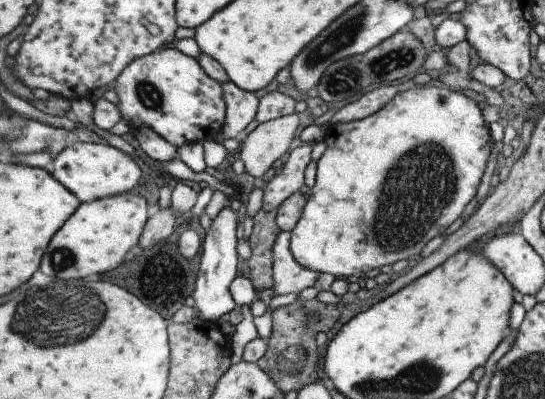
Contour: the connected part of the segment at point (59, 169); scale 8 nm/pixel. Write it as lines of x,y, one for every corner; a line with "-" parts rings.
74,142
53,158
51,177
73,193
80,203
132,191
138,186
143,169
138,160
108,144

